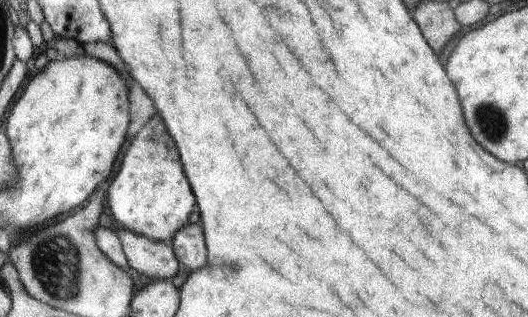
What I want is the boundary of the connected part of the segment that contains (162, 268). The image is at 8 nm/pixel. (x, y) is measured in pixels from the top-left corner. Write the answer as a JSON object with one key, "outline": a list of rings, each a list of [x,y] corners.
{"outline":[[[105,213],[99,217],[99,225],[117,234],[129,269],[133,268],[153,280],[171,280],[175,277],[179,263],[169,245],[121,228]]]}

